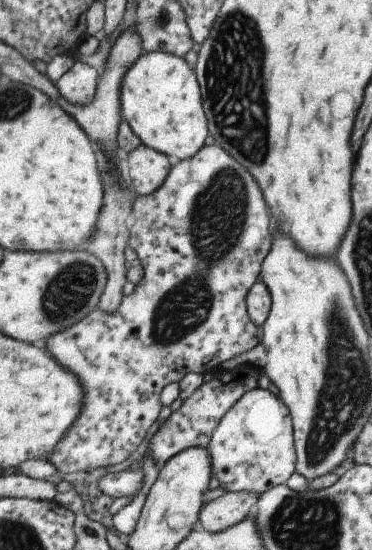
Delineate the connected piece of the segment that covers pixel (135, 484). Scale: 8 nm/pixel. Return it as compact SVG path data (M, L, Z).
M142 467L138 470L125 470L119 473L109 473L104 475L98 486L103 494L112 498L135 497L141 487L143 487Z

